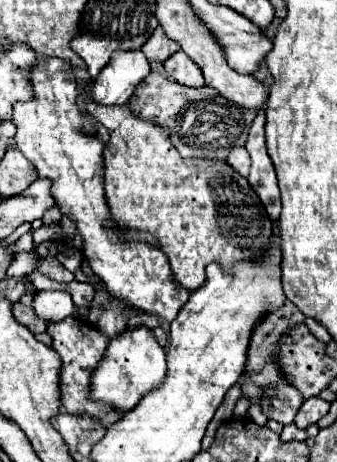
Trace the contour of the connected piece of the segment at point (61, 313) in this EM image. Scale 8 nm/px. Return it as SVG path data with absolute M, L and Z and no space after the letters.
M40 291L34 295L32 309L46 323L50 321L58 323L72 315L74 303L72 303L72 297L64 291Z

